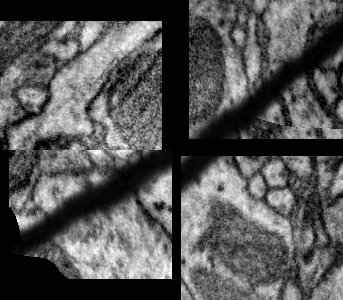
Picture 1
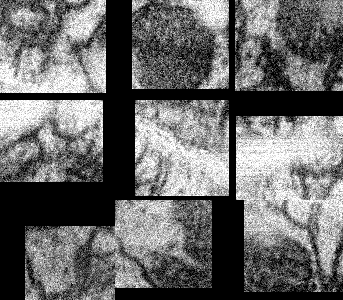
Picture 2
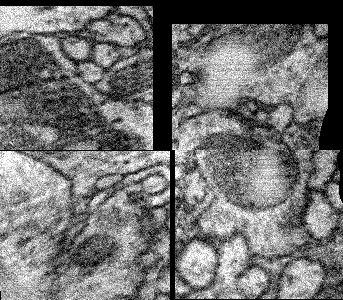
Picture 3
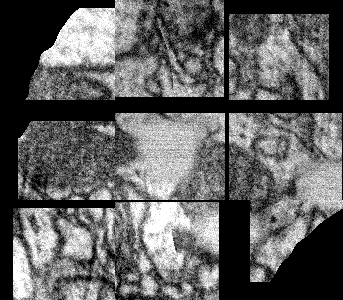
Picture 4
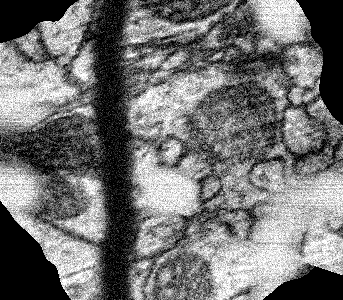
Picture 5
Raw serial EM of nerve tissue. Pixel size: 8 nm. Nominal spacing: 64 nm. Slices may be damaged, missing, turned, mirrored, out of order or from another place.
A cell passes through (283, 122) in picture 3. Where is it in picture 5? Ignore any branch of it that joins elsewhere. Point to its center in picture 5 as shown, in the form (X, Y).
(266, 46)

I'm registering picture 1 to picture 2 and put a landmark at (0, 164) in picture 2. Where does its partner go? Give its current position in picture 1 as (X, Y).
(51, 174)

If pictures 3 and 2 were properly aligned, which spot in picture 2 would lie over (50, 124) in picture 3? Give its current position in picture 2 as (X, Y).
(186, 231)

